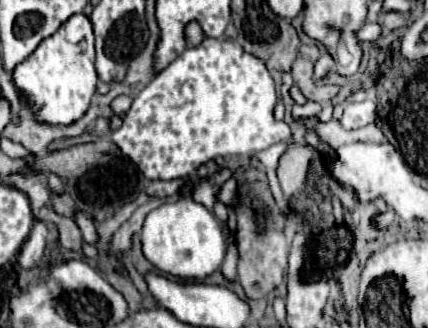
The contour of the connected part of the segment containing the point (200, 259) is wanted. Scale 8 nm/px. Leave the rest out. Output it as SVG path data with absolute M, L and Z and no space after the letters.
M178 198L152 210L140 230L142 252L146 260L164 274L180 278L206 278L216 272L226 254L226 242L220 222L202 204L192 198Z

